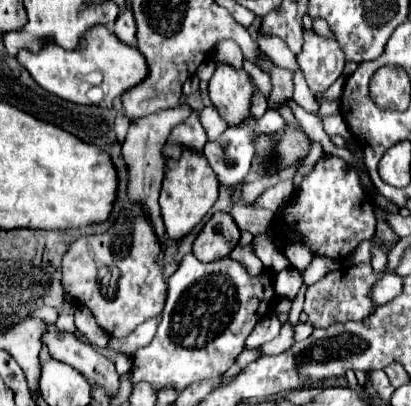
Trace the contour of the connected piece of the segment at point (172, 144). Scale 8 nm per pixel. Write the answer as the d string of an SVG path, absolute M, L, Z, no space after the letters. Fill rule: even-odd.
M193 110L185 122L177 124L171 130L171 134L163 146L163 158L165 158L165 162L179 160L183 150L191 150L191 152L201 154L207 142L208 137L203 124L201 124L199 112Z

